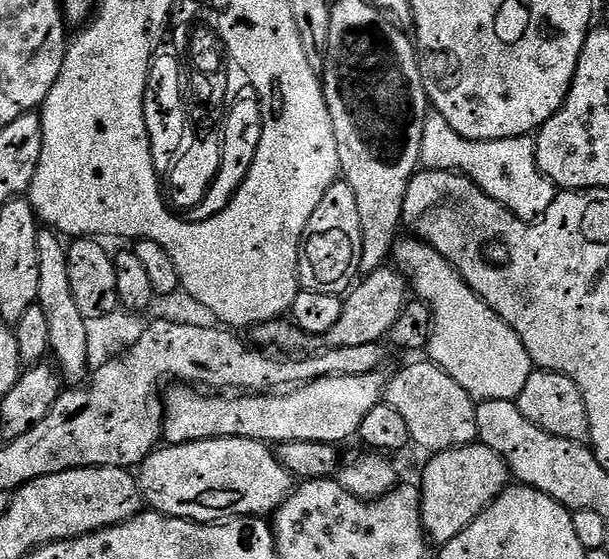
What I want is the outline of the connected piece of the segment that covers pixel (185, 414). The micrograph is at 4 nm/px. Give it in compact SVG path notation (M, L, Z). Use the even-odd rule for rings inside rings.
M379 371L321 377L289 391L249 395L211 395L189 383L174 383L164 393L162 435L166 445L183 445L213 437L247 437L274 447L301 441L337 446L338 441L357 438L360 423L364 423L368 411L383 404L388 380L384 374Z

